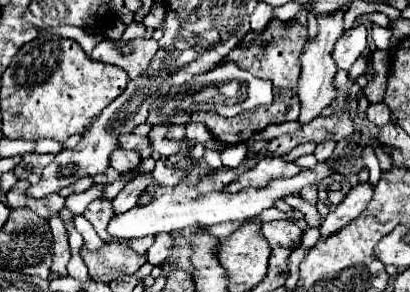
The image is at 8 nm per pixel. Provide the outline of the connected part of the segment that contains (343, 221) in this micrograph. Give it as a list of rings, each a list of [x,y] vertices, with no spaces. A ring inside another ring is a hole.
[[[360,182],[354,188],[350,188],[350,192],[346,194],[346,198],[336,206],[334,212],[328,212],[328,216],[324,218],[322,226],[320,226],[320,234],[334,234],[336,230],[340,230],[340,226],[346,226],[348,222],[352,222],[370,202],[374,192],[374,186],[370,182]]]

